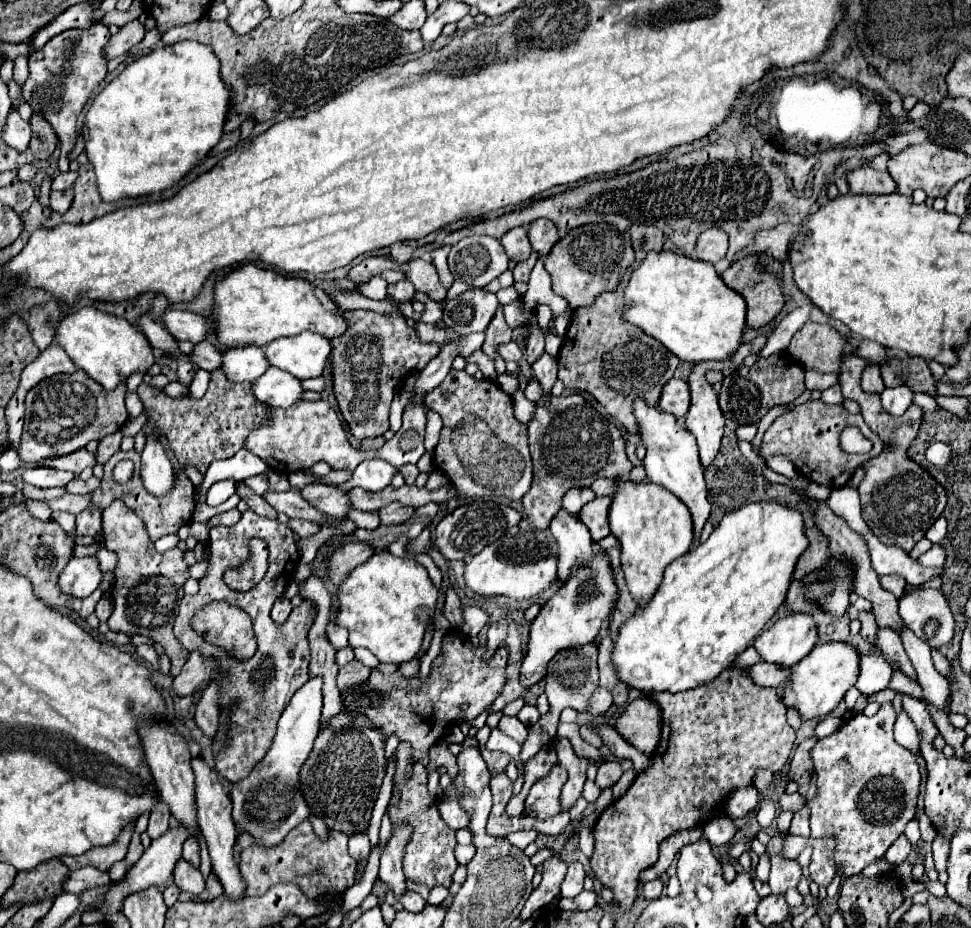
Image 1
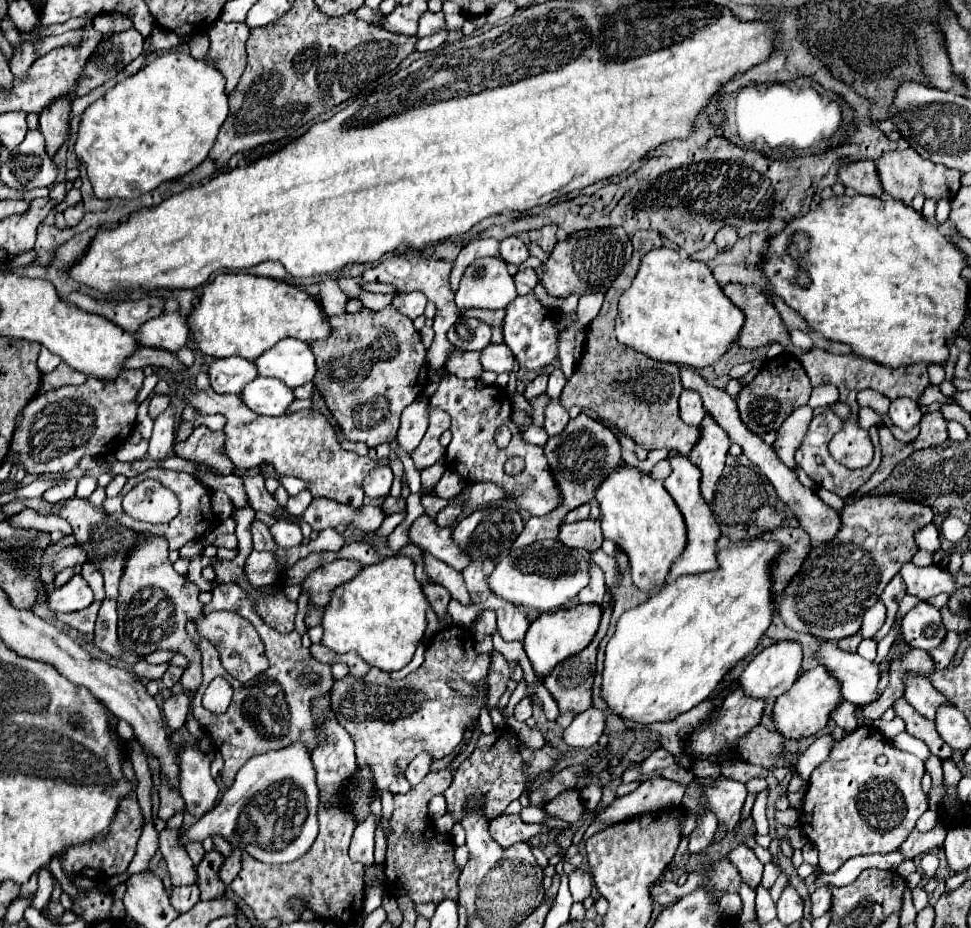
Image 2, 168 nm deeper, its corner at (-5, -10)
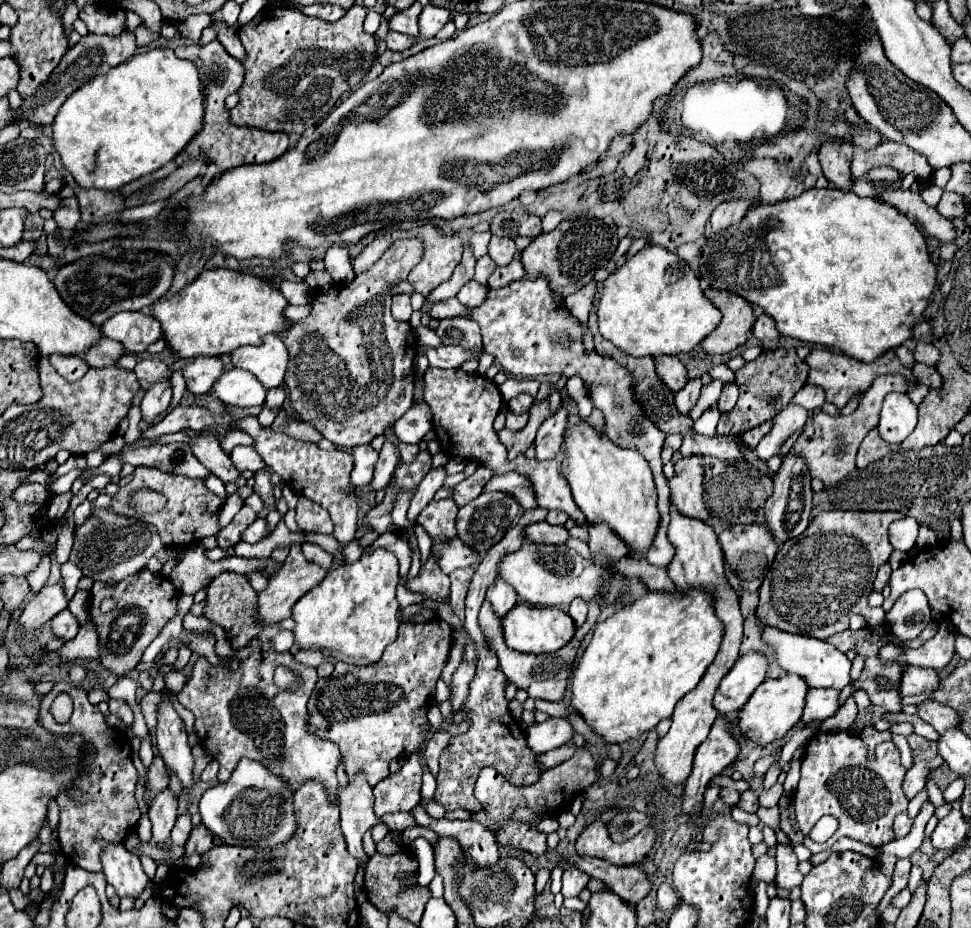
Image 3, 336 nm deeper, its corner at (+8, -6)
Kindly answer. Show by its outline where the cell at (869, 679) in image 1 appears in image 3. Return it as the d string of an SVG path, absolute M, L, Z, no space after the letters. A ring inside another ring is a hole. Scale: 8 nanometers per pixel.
M770 626L764 628L764 640L776 648L778 664L788 674L802 676L808 682L808 686L812 686L812 688L842 690L852 680L850 678L852 662L846 658L846 654L842 654L836 646L832 646L826 640L818 640L818 638L810 638L810 636L800 636L800 634L788 634L788 632L780 632L776 628L770 628Z

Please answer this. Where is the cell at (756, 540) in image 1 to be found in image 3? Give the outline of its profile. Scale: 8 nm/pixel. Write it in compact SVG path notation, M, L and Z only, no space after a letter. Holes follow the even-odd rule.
M696 588L688 594L682 590L650 590L644 598L622 606L616 614L596 626L584 656L574 670L572 706L596 734L604 736L606 742L620 744L624 740L638 738L642 732L656 728L660 720L670 718L676 702L696 688L720 648L722 636L724 624L714 612L714 594Z

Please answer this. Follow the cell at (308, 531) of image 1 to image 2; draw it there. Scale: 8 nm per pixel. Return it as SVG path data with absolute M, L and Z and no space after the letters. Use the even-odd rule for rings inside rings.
M277 520L269 530L273 532L273 540L277 542L277 546L281 546L285 550L299 546L301 540L303 540L299 526L289 522L289 520Z

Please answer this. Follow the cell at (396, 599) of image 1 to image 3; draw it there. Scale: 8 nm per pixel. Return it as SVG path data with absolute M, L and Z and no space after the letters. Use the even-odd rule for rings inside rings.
M384 548L364 552L358 562L342 564L330 570L318 586L294 604L294 640L304 650L322 650L346 664L368 666L378 662L384 648L398 636L398 582L398 560Z

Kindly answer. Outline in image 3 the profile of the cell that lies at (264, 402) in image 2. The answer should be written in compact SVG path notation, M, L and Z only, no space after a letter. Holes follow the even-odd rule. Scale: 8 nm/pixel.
M240 368L226 370L220 376L220 382L216 382L214 392L228 406L252 408L262 406L266 402L266 388L260 386L260 382L256 382L256 376Z

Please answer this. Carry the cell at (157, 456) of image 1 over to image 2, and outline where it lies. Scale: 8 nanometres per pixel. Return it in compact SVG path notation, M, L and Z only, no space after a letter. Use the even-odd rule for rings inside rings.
M169 404L167 410L155 418L153 436L149 440L149 458L165 460L169 450L173 448L173 440L175 440L175 408L173 404Z

